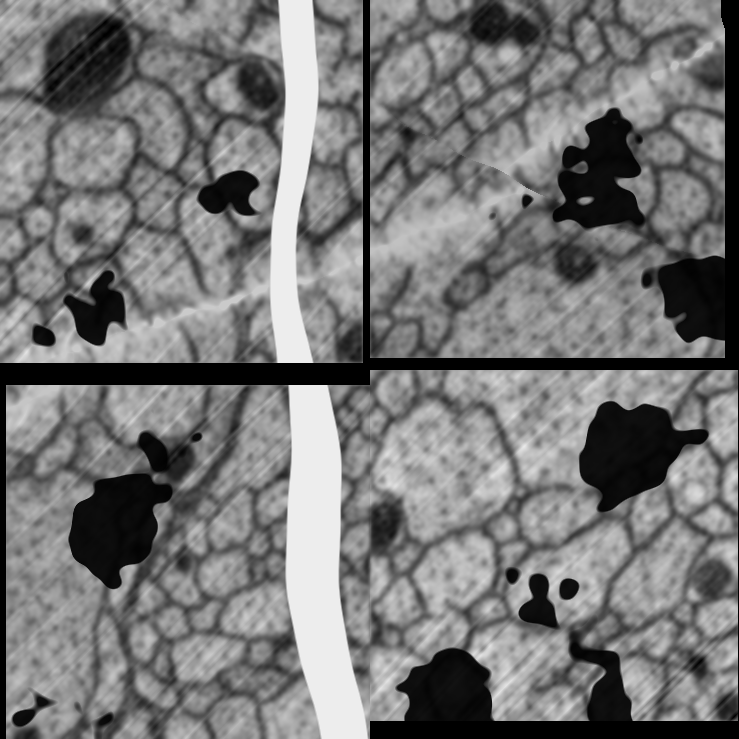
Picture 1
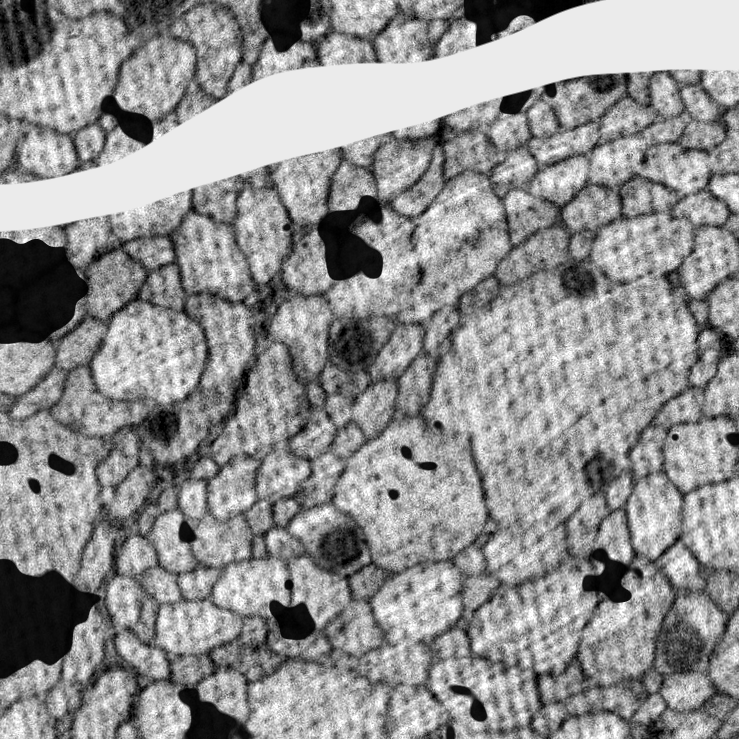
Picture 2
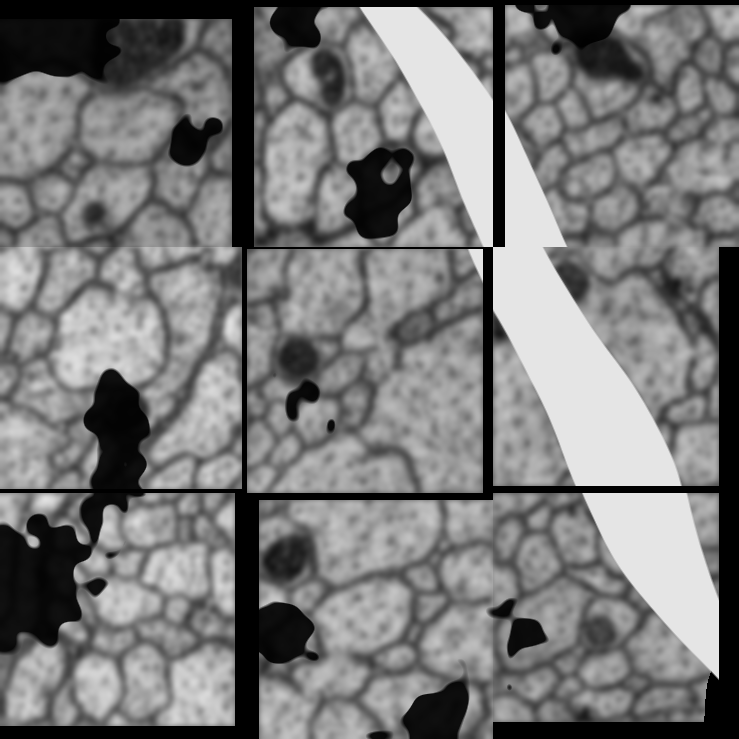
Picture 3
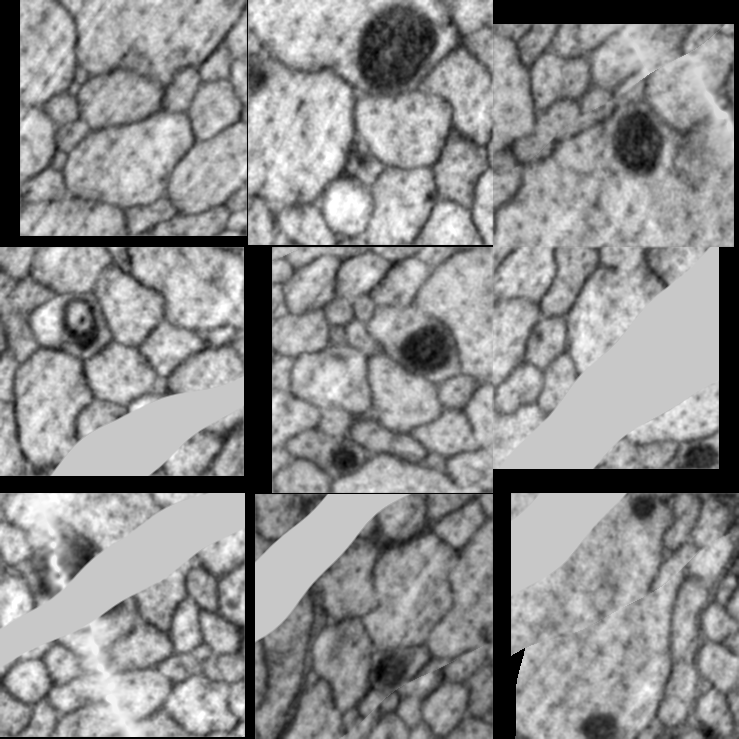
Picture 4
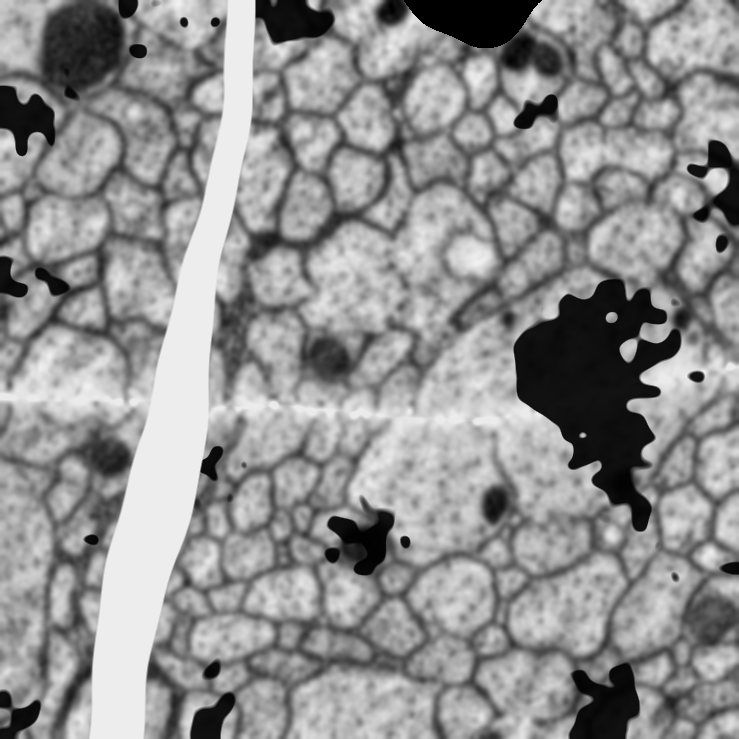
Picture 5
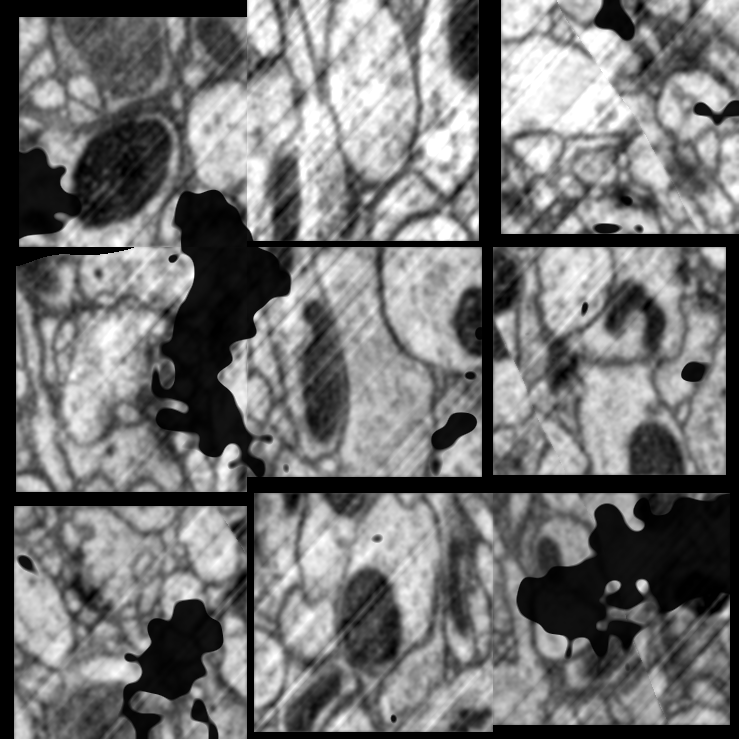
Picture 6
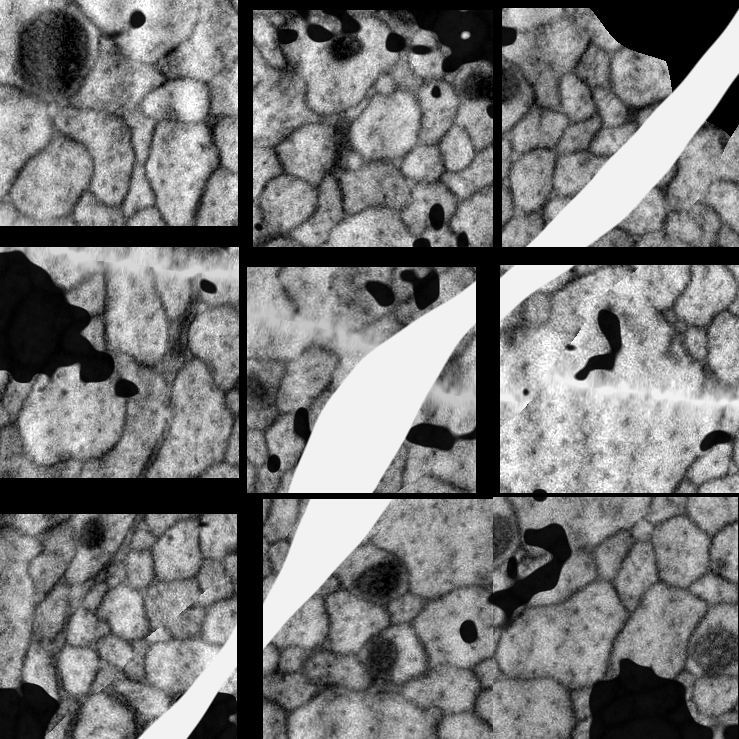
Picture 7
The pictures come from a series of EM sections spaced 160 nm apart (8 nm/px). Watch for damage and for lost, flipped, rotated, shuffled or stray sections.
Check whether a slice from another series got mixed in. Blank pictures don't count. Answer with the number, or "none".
6

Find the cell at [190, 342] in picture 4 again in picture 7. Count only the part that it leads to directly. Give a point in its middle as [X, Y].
[308, 153]

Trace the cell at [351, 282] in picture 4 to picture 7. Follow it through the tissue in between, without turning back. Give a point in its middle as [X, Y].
[220, 529]

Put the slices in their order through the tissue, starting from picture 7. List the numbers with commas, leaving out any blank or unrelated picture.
7, 5, 2, 1, 3, 4

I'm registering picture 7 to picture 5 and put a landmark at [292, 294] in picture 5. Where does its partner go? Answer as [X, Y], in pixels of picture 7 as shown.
[234, 293]

